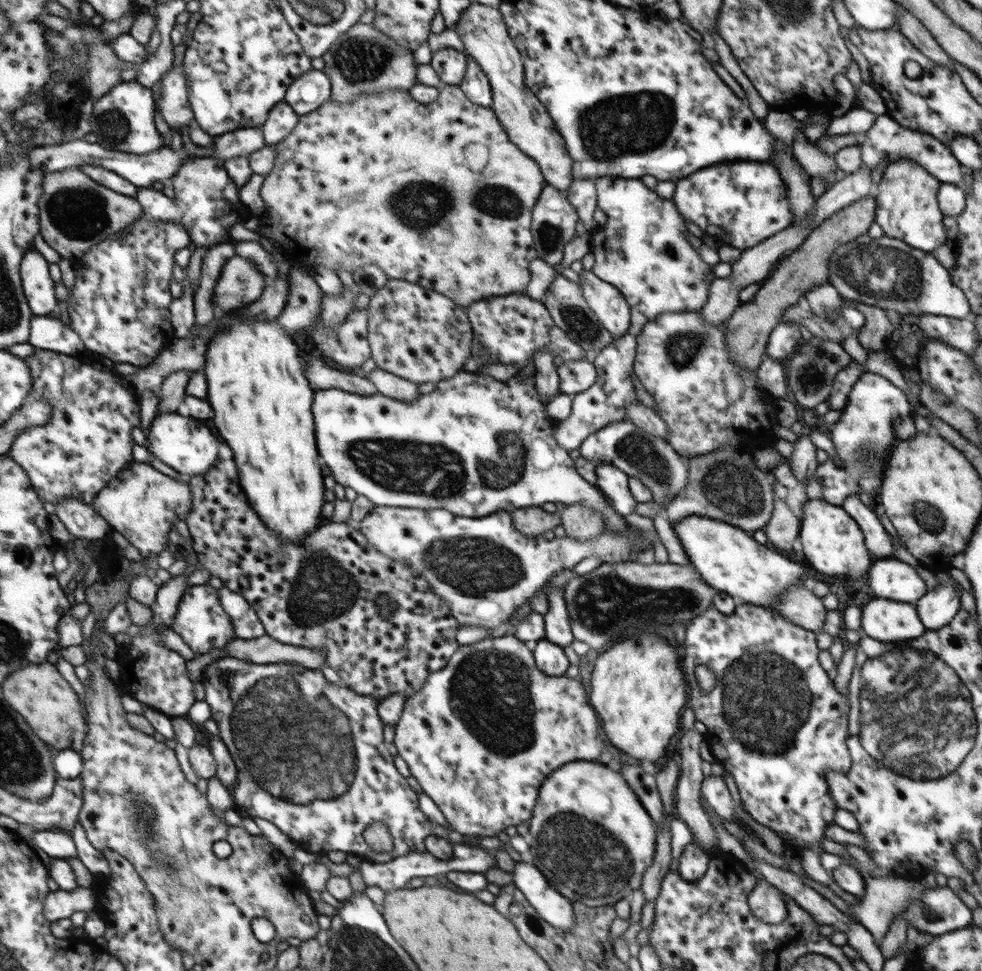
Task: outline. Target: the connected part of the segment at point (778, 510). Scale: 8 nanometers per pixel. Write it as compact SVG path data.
M777 498L768 524L763 529L774 547L782 550L793 550L794 541L799 538L801 520L790 510L790 507Z

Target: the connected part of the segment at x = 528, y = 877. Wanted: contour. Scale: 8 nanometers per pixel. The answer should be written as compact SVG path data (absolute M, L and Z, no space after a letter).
M528 858L516 862L513 876L513 884L524 893L528 902L548 924L571 930L575 925L572 902L550 886Z

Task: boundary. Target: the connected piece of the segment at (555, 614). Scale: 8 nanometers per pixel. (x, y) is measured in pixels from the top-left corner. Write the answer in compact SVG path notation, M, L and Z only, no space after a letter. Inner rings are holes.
M557 586L557 588L551 588L546 595L549 609L544 615L545 638L564 649L566 646L571 646L575 639L571 631L571 620L566 609L564 591Z

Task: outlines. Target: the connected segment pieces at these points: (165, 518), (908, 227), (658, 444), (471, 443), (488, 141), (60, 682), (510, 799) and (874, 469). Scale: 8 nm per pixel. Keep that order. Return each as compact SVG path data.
M132 462L92 502L95 511L138 548L142 557L155 556L164 550L168 532L178 518L185 520L192 510L192 490L148 464Z
M905 158L889 163L883 172L878 195L876 218L886 236L897 238L908 246L930 253L948 238L943 225L945 217L937 201L937 192L941 182L934 178L919 164Z
M621 420L604 426L590 434L579 446L580 457L588 459L596 467L610 464L628 474L639 478L653 494L653 502L668 502L685 491L688 478L687 459L682 458L668 441L648 434L631 420Z
M463 370L438 382L430 394L406 403L379 393L360 396L336 388L318 389L311 411L320 461L330 468L330 475L337 484L366 496L375 506L438 508L456 516L482 518L499 510L512 513L516 509L542 507L546 502L585 504L599 512L605 530L625 534L633 542L643 540L644 531L626 522L606 501L603 492L578 474L569 452L556 442L554 434L559 421L549 418L545 411L553 398L544 399L538 395L534 370L524 381L517 376L518 373L506 381L498 381L485 371L470 373Z
M443 85L436 100L428 104L420 104L409 91L402 89L362 93L351 104L328 99L316 111L299 115L298 125L281 143L275 144L275 149L274 168L263 176L260 194L265 207L263 214L258 216L256 231L284 246L283 253L288 263L299 260L306 267L317 264L335 272L343 268L352 274L367 264L375 264L388 279L411 282L435 290L451 298L461 308L467 308L488 297L522 293L529 283L530 261L538 257L531 233L532 211L546 182L539 164L510 142L493 110L474 104L459 85Z
M36 664L10 674L4 682L4 698L20 710L31 729L50 747L58 751L72 749L80 753L87 736L87 723L82 714L78 694L52 664Z
M505 634L492 639L460 645L459 649L450 657L449 663L443 669L428 675L422 688L406 699L404 710L399 721L395 724L395 739L393 742L398 754L408 764L411 776L414 776L436 806L442 811L448 825L461 835L494 837L503 836L509 826L517 826L532 817L538 798L539 788L544 779L552 774L559 766L574 762L574 760L594 760L600 756L604 748L604 734L598 720L598 714L593 706L590 706L586 690L580 678L570 679L564 676L552 676L544 674L535 663L531 646L514 635Z
M866 371L856 382L838 422L831 428L832 442L840 466L828 459L817 466L815 479L822 486L823 499L834 506L842 506L851 494L866 492L874 500L880 496L888 454L897 440L896 419L913 415L905 393L888 379Z

